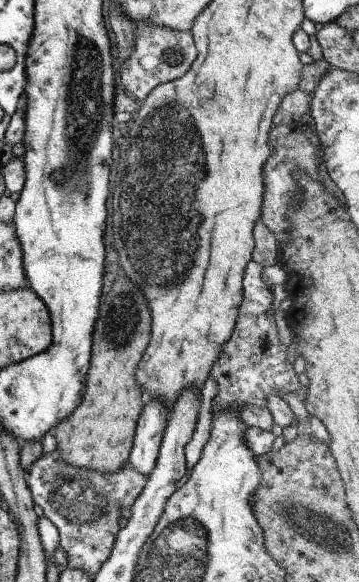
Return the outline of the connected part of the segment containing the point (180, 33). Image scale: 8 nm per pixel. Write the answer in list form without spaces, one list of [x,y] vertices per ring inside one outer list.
[[[146,22],[135,23],[134,47],[123,66],[118,68],[125,92],[143,102],[158,85],[182,78],[196,60],[198,51],[191,30],[170,30]]]

